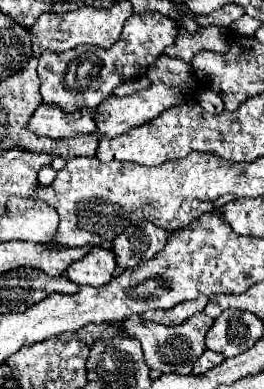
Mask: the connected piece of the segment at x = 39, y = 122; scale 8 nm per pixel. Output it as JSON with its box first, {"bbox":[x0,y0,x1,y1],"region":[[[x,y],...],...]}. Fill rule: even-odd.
{"bbox":[27,105,95,139],"region":[[[39,105],[39,109],[29,119],[27,129],[49,139],[93,133],[93,111],[95,109],[81,109],[81,113],[61,113],[61,109],[53,109],[53,105]]]}

